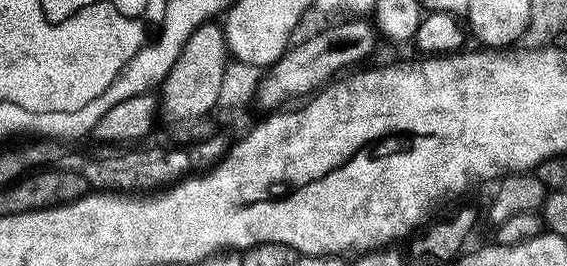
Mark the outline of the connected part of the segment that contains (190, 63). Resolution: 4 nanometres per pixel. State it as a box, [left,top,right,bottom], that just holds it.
[161,21,231,121]

